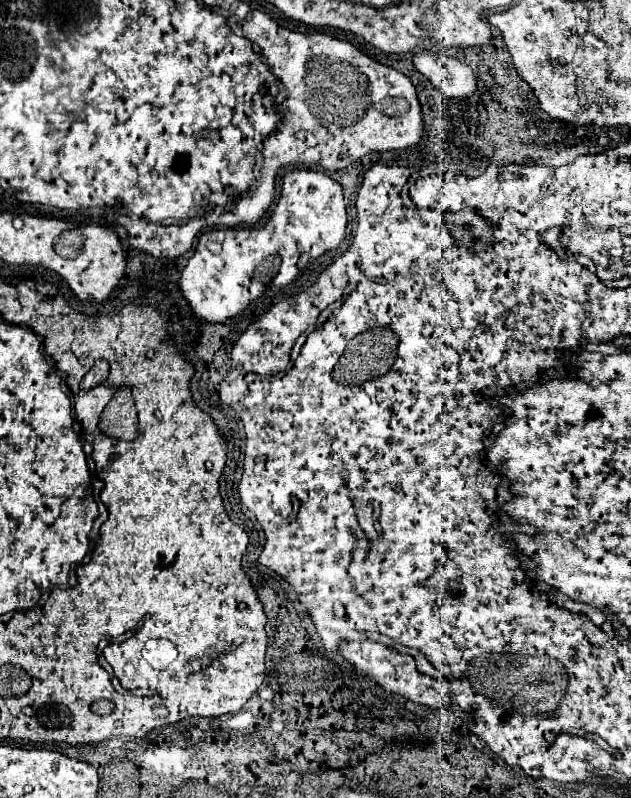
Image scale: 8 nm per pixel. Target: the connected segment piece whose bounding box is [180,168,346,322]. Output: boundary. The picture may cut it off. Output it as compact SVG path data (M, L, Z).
M292 170L282 176L280 200L274 208L274 218L270 218L264 226L246 226L246 228L218 228L212 232L204 232L198 240L194 256L188 260L188 266L182 272L180 288L184 298L190 302L190 308L196 318L206 322L224 322L236 314L240 314L252 300L256 300L266 284L286 286L292 278L298 276L298 260L300 254L306 252L310 260L316 260L320 254L330 250L332 246L340 246L346 234L346 204L342 186L332 180L326 172L320 170Z

